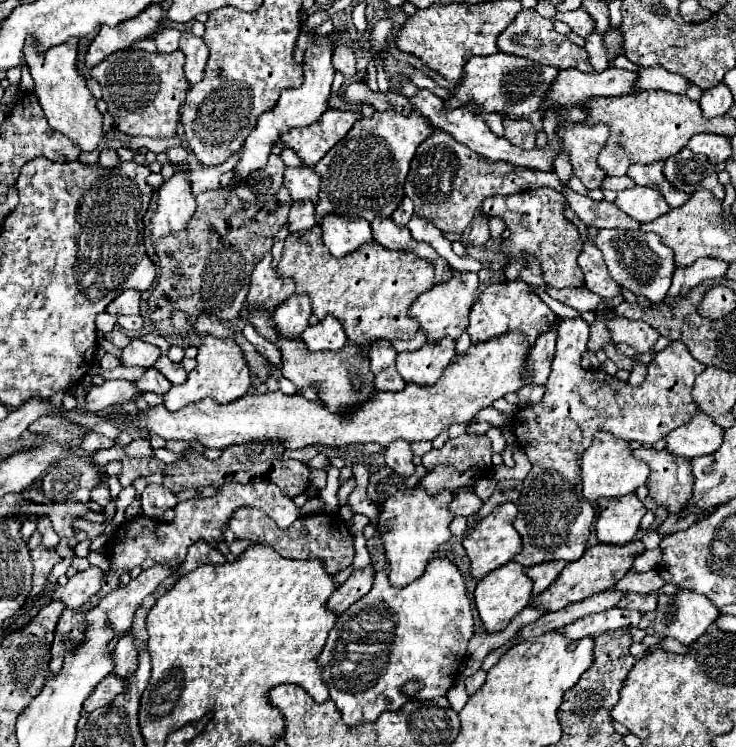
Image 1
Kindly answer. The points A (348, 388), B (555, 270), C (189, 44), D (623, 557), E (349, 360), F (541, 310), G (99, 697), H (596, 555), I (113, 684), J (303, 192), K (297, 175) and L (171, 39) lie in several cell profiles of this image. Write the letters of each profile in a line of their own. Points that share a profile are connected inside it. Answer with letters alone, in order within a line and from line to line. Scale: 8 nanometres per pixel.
A E
B
C
D H
F
G I
J K
L

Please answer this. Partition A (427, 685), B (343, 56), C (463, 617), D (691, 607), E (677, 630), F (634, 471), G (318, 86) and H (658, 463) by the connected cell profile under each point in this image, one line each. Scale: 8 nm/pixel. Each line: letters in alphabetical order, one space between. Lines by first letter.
A C
B
D E
F
G
H

